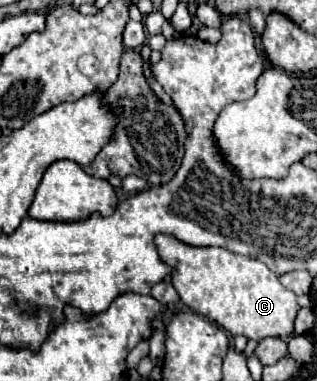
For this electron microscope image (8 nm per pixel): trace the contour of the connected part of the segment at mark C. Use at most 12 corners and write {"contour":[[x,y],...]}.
{"contour":[[156,233],[192,311],[288,337],[296,295],[262,261]]}

